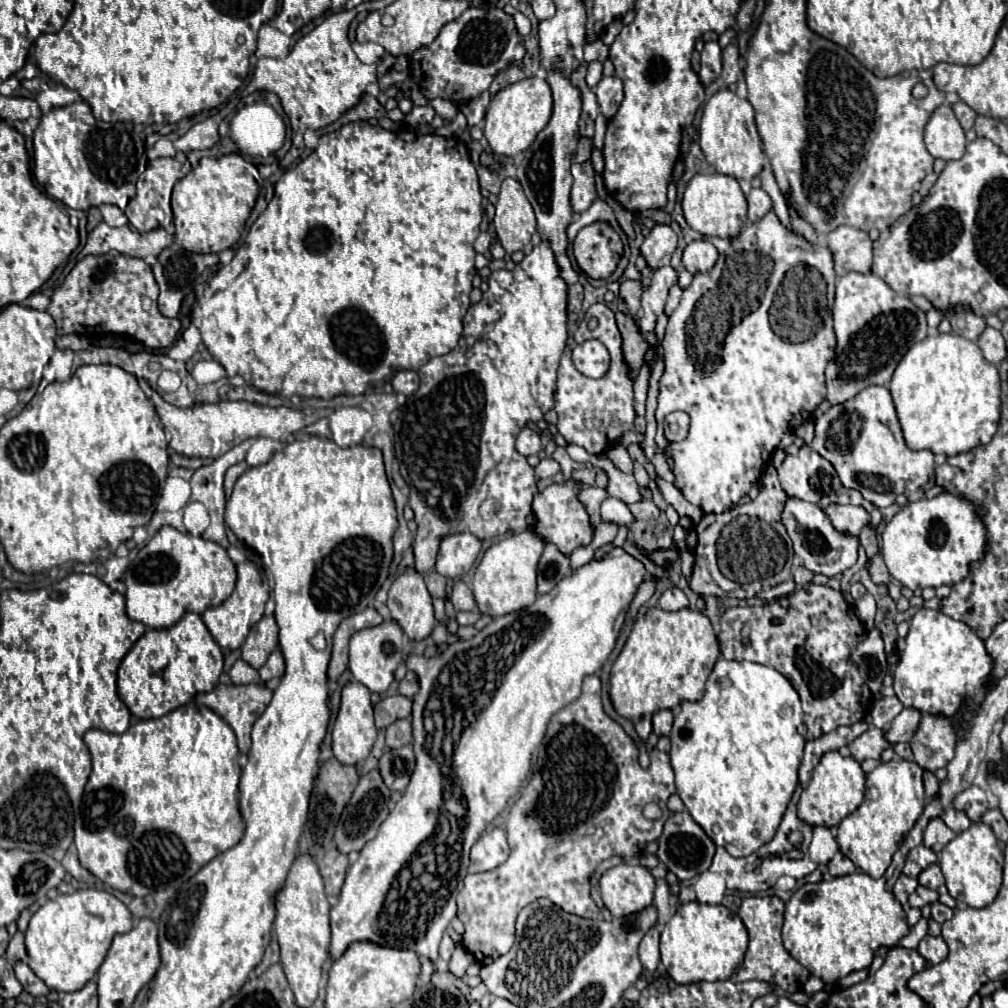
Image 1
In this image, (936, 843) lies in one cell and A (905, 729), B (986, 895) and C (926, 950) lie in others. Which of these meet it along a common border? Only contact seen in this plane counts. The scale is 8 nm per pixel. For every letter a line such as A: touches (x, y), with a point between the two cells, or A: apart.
A: apart
B: touches (947, 843)
C: apart

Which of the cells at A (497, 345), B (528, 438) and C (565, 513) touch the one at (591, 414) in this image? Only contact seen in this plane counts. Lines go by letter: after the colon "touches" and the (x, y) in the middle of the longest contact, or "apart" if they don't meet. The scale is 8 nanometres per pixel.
A: touches (556, 376)
B: apart
C: apart

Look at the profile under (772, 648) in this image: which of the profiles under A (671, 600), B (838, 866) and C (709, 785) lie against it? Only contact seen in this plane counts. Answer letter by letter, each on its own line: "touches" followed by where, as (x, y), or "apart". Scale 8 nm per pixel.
A: apart
B: apart
C: touches (781, 674)

